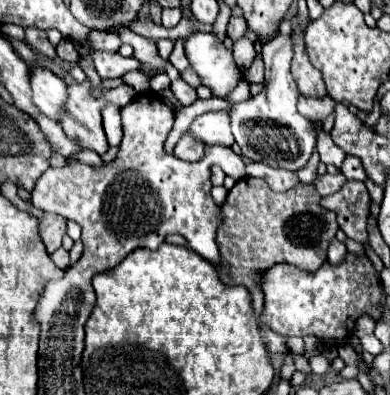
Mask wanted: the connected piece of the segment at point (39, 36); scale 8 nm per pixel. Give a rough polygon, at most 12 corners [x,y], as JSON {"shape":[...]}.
{"shape":[[24,28],[24,42],[50,60],[58,58],[44,30]]}

